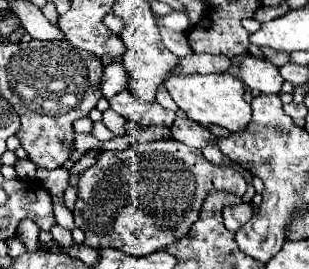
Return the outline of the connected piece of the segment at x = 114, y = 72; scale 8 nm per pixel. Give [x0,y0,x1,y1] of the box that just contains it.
[101,63,129,99]

